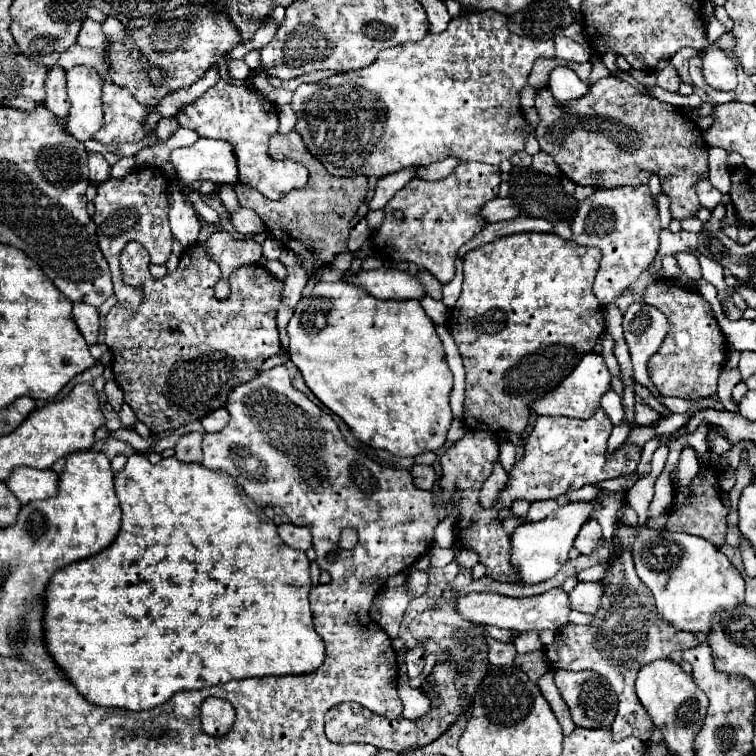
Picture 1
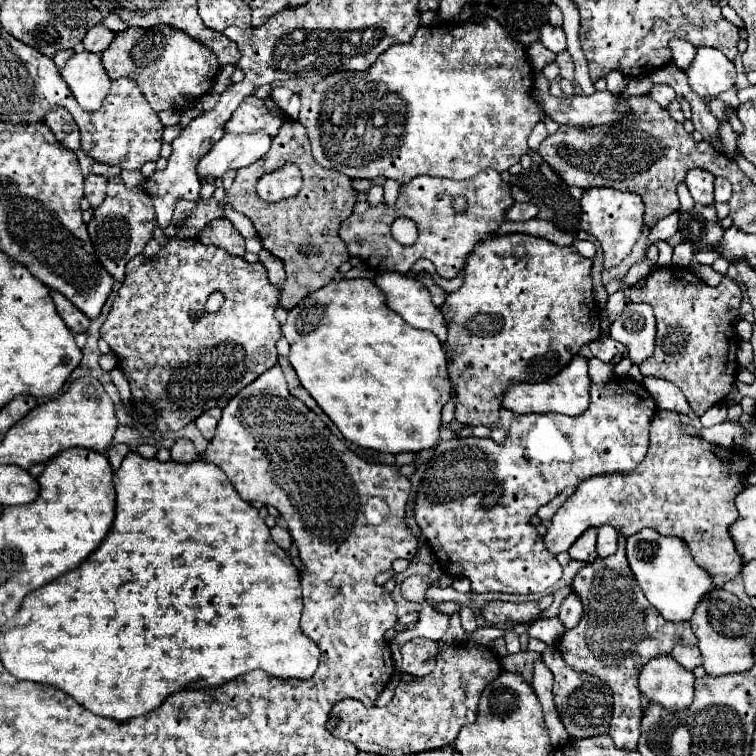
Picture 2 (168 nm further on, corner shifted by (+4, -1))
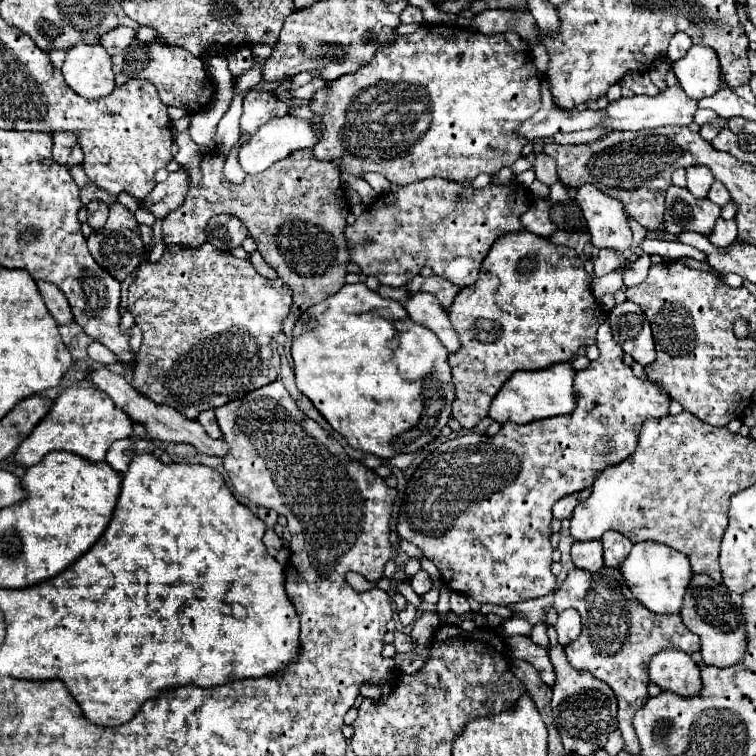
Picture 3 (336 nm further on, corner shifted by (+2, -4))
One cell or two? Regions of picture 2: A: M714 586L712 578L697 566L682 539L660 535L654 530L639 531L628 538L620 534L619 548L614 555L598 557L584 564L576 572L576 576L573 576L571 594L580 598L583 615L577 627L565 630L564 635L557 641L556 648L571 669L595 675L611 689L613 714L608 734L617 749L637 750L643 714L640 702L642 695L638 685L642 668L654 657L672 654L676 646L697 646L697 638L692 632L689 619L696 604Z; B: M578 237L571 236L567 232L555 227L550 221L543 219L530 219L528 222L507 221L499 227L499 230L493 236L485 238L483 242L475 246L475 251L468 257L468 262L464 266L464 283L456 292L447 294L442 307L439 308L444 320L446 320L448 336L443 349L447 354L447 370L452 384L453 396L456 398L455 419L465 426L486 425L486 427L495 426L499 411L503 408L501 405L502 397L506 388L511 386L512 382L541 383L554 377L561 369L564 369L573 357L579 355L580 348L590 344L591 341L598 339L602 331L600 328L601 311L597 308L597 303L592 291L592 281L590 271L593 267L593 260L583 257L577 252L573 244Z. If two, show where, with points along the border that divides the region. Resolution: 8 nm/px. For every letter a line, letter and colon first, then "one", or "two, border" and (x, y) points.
A: two, border (626, 538), (624, 544), (625, 557), (633, 578), (645, 598), (668, 620), (688, 621)
B: two, border (494, 235), (522, 232), (533, 236), (540, 236), (556, 245), (572, 246)

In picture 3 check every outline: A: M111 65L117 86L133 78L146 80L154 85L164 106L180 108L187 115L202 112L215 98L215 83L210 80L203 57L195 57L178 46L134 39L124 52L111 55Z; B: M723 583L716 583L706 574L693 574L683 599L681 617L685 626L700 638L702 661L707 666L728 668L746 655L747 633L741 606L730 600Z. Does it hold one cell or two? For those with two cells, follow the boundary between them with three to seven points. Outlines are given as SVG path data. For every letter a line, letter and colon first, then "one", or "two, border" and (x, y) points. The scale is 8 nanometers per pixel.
A: one
B: one

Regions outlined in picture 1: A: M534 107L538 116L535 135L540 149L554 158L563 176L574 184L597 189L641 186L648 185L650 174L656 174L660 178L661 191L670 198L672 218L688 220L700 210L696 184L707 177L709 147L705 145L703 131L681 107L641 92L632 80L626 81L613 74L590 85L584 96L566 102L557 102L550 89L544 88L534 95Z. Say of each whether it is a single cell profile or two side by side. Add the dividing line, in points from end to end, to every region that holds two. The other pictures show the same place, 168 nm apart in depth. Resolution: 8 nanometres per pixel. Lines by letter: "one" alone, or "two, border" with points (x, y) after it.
A: one

